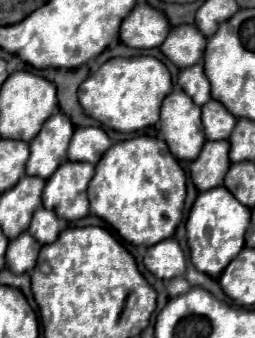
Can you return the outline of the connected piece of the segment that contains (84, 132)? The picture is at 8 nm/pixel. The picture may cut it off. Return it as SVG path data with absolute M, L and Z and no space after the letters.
M100 127L76 129L76 133L72 137L72 145L68 147L68 159L70 161L88 161L88 163L96 165L108 147L110 147L110 139Z

